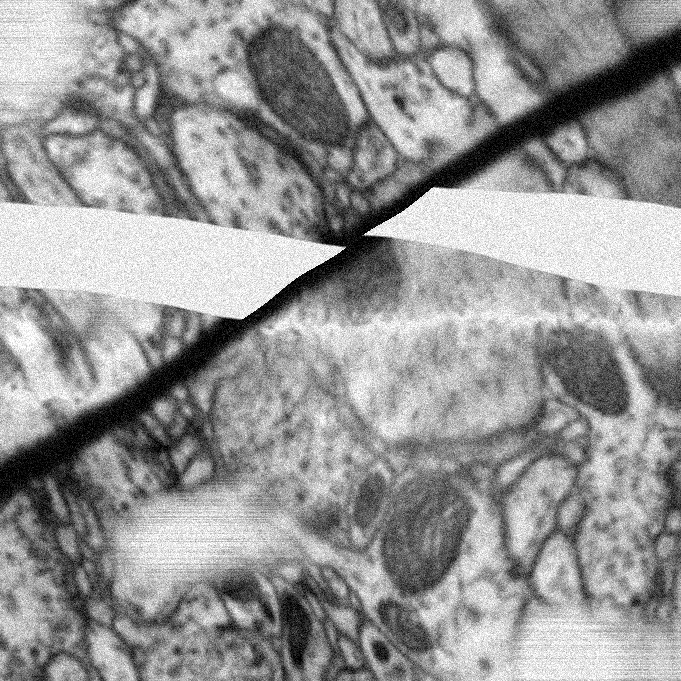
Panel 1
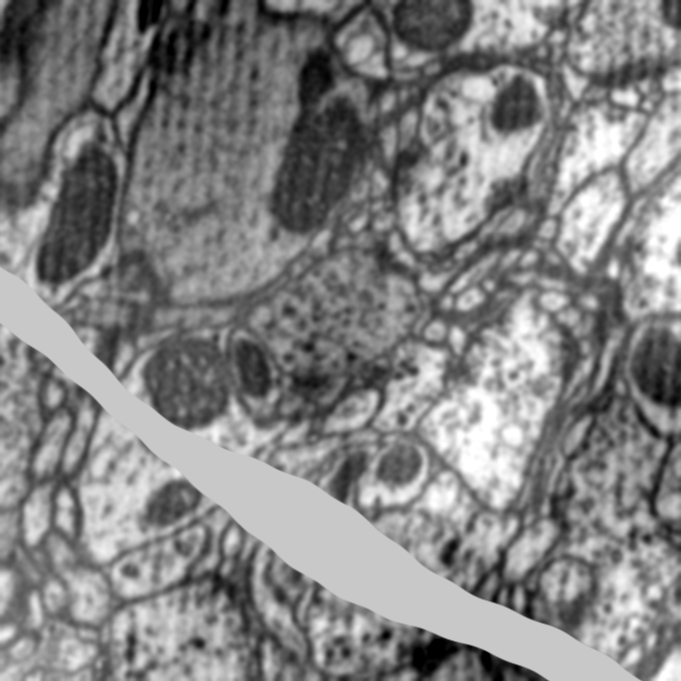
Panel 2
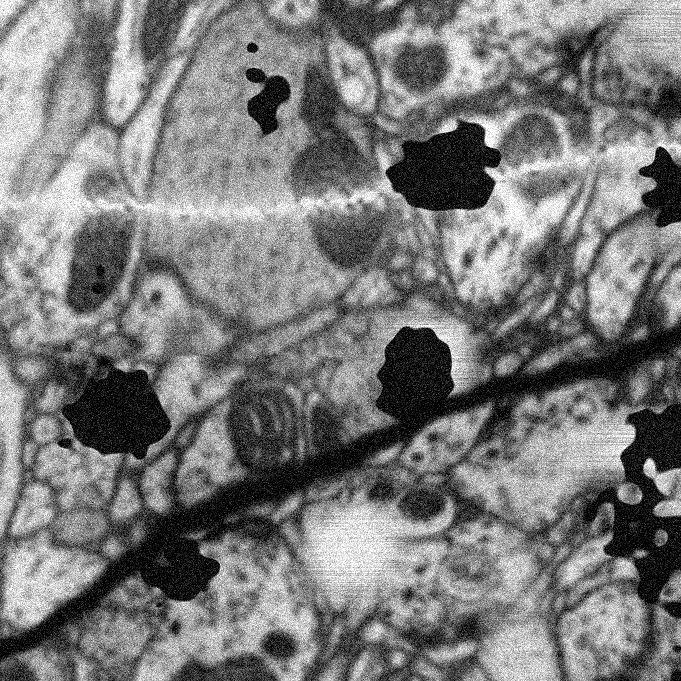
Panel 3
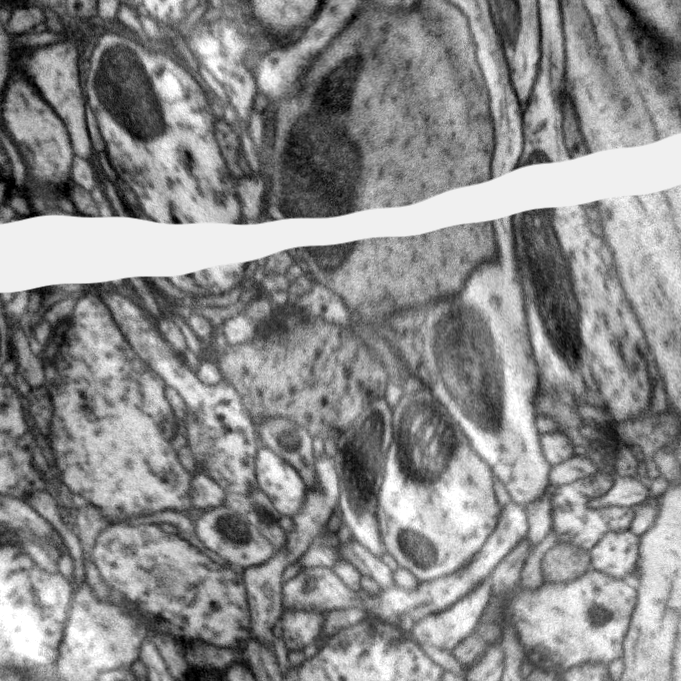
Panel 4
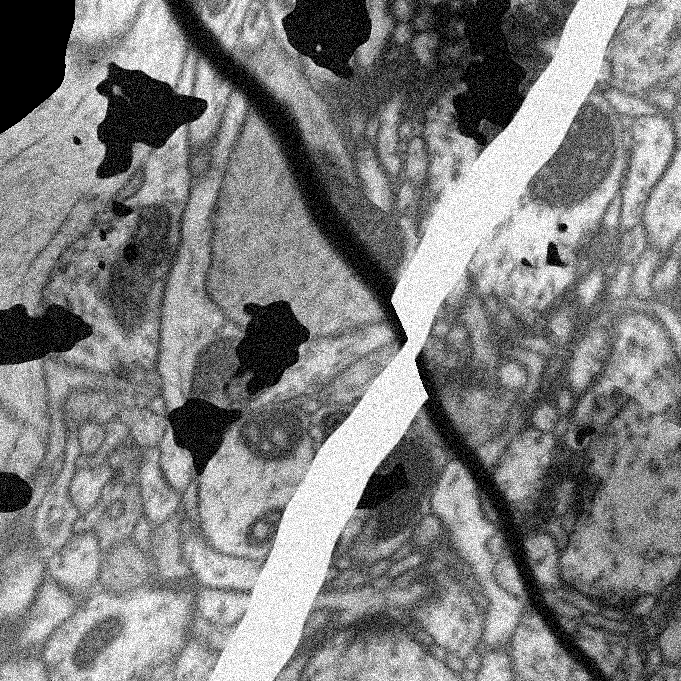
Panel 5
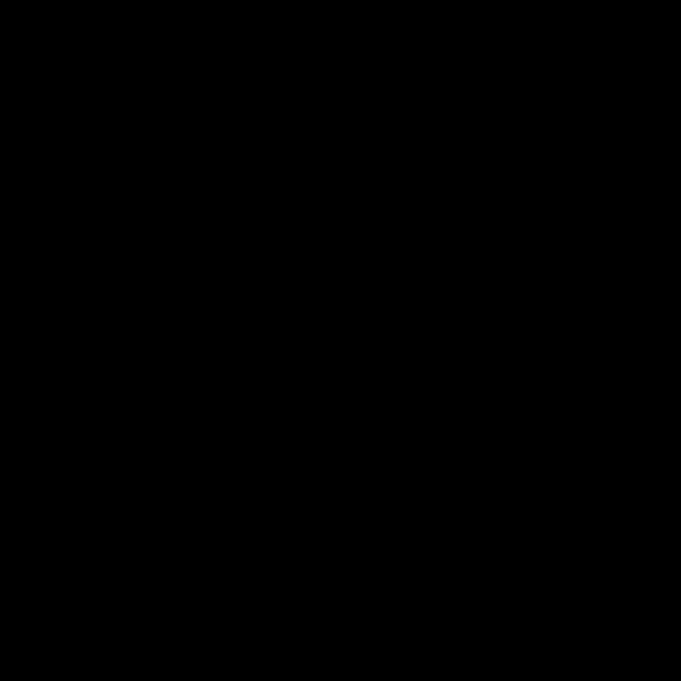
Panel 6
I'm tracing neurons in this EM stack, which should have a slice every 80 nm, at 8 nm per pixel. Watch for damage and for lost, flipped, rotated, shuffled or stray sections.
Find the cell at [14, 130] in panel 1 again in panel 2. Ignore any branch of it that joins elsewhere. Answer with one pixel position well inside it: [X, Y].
[670, 125]

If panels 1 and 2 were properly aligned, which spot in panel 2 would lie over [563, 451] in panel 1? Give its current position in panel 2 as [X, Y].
[87, 322]

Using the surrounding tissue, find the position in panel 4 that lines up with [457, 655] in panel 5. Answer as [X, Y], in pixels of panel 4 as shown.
[297, 641]

